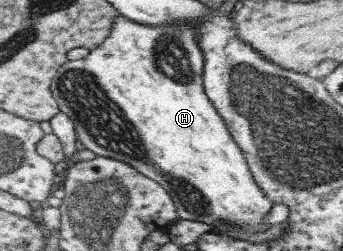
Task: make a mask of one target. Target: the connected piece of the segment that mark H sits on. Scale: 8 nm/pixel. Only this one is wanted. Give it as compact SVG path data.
M119 16L113 22L113 30L111 36L105 42L101 42L97 48L91 49L85 58L77 61L69 61L60 68L59 74L53 79L52 91L53 96L60 103L60 109L73 121L75 134L77 136L78 145L91 150L99 156L107 156L108 158L125 162L138 172L144 173L145 176L155 180L158 184L164 186L169 194L176 201L176 206L182 220L193 220L194 222L203 222L209 225L215 225L219 221L231 221L235 227L241 227L243 232L251 232L251 234L261 234L267 232L271 228L271 224L267 222L267 216L271 212L271 208L275 206L273 200L267 197L262 191L261 186L255 181L252 168L243 153L243 149L233 139L232 132L229 131L228 124L225 123L224 117L217 111L216 105L209 99L209 95L205 92L204 70L205 70L205 52L201 48L201 38L197 34L197 24L169 24L169 26L149 26L149 24L139 24L135 20L129 20L125 16Z

